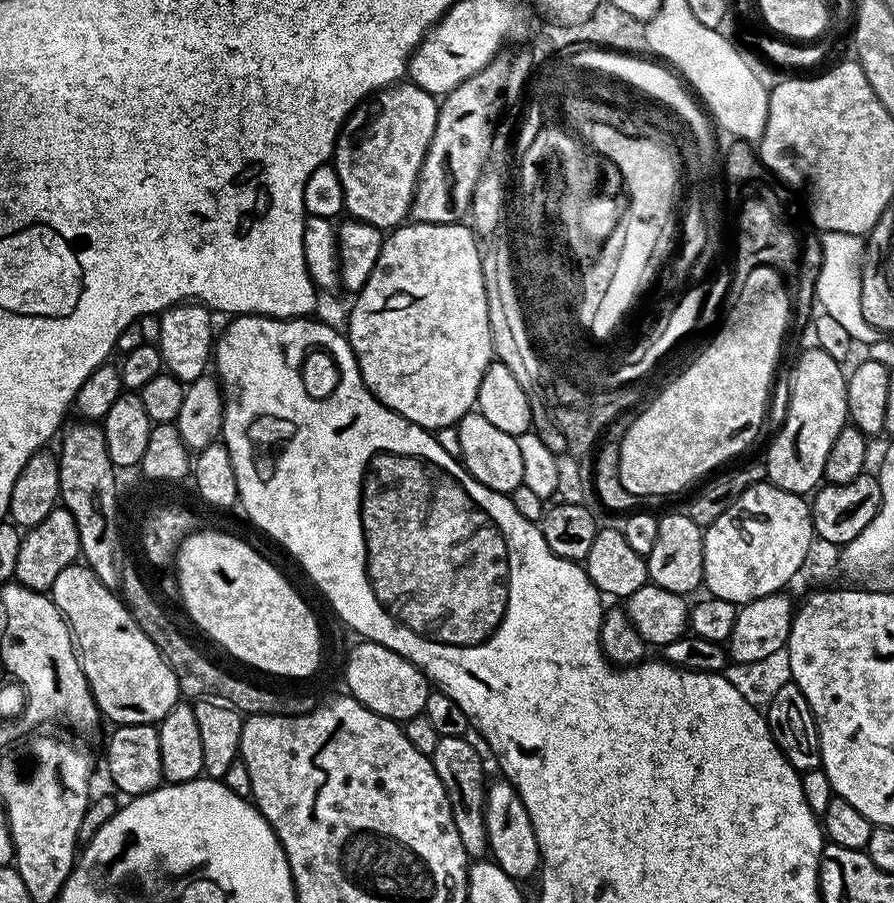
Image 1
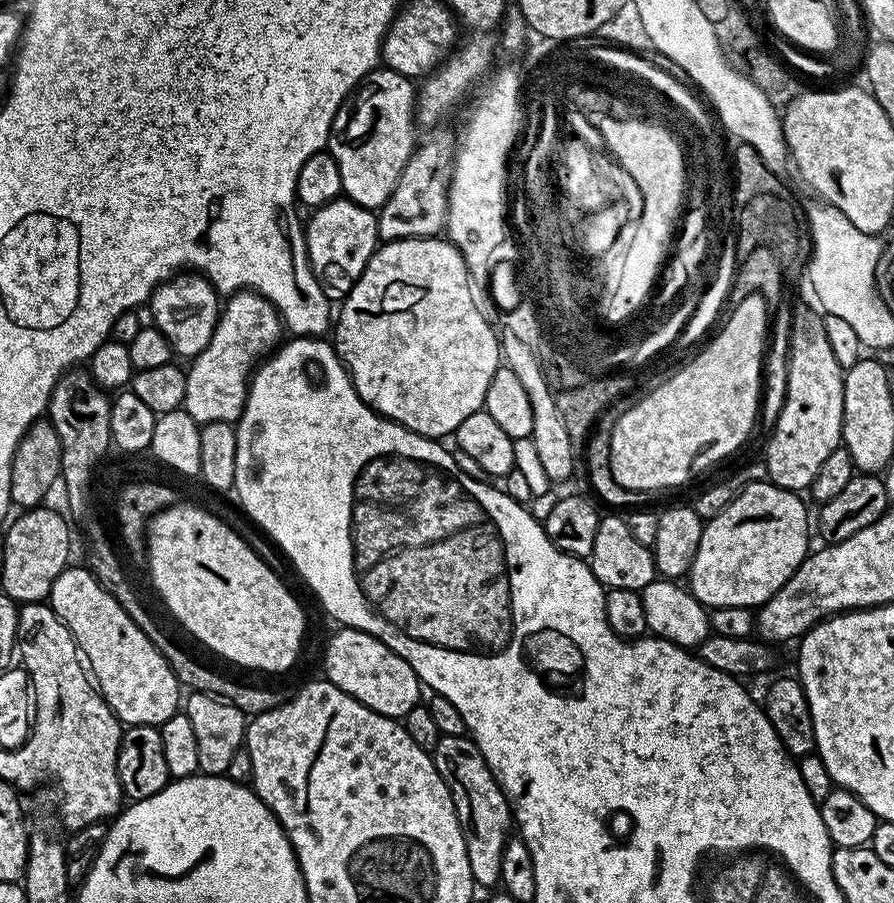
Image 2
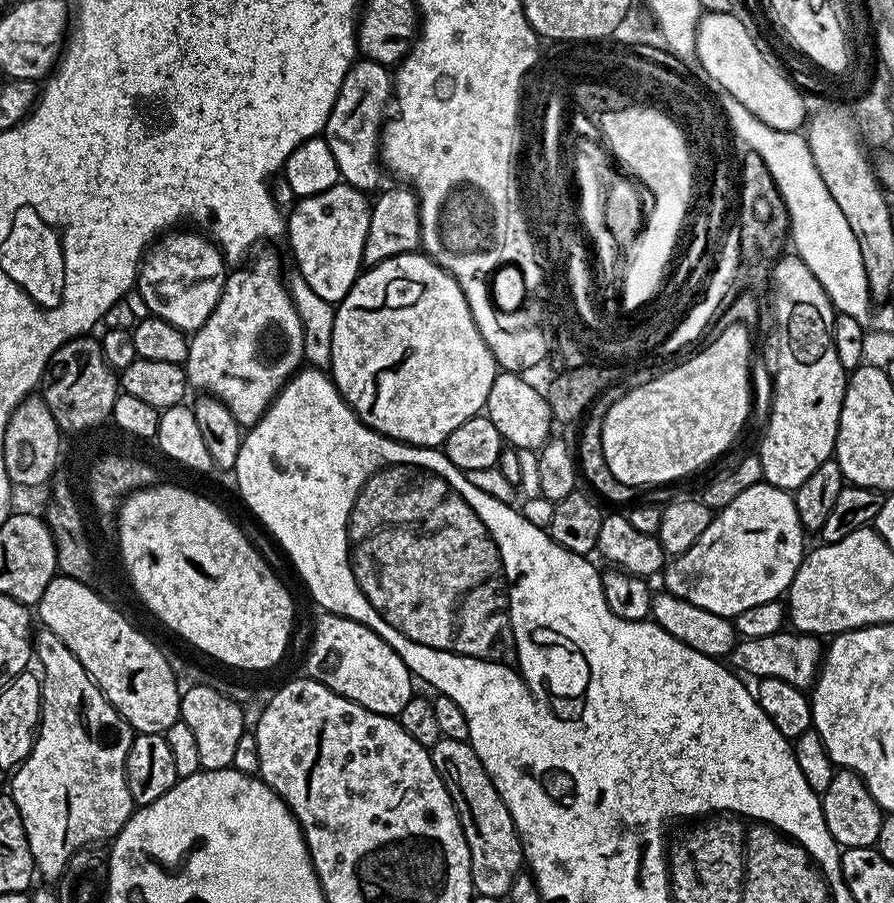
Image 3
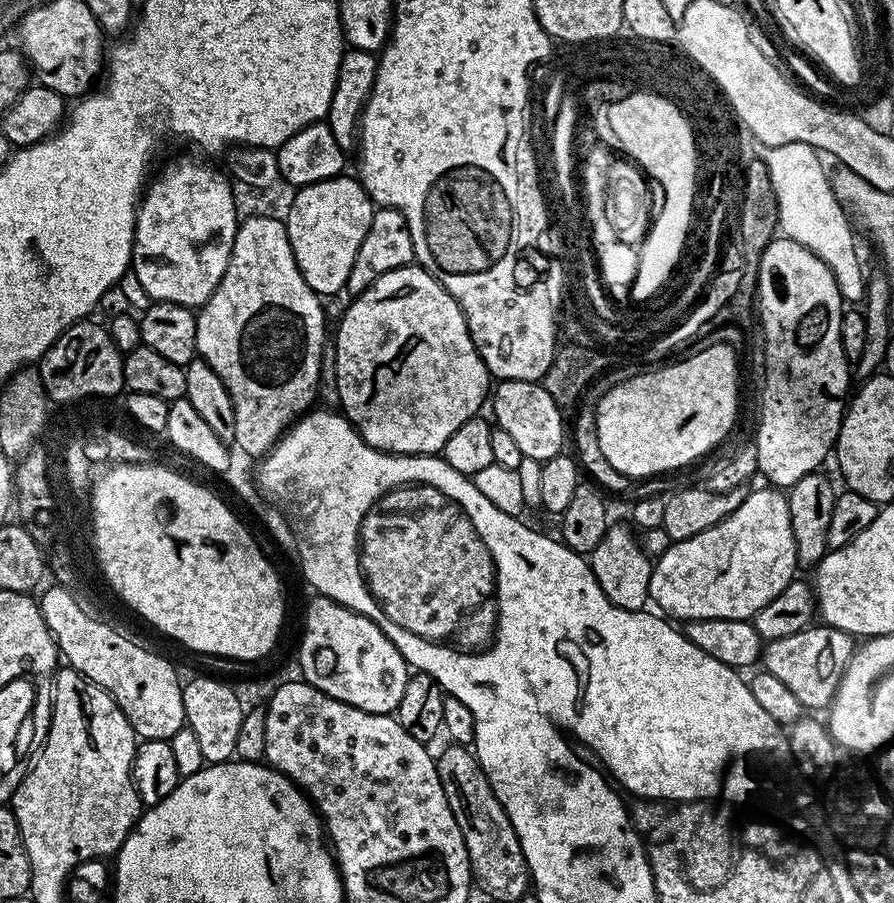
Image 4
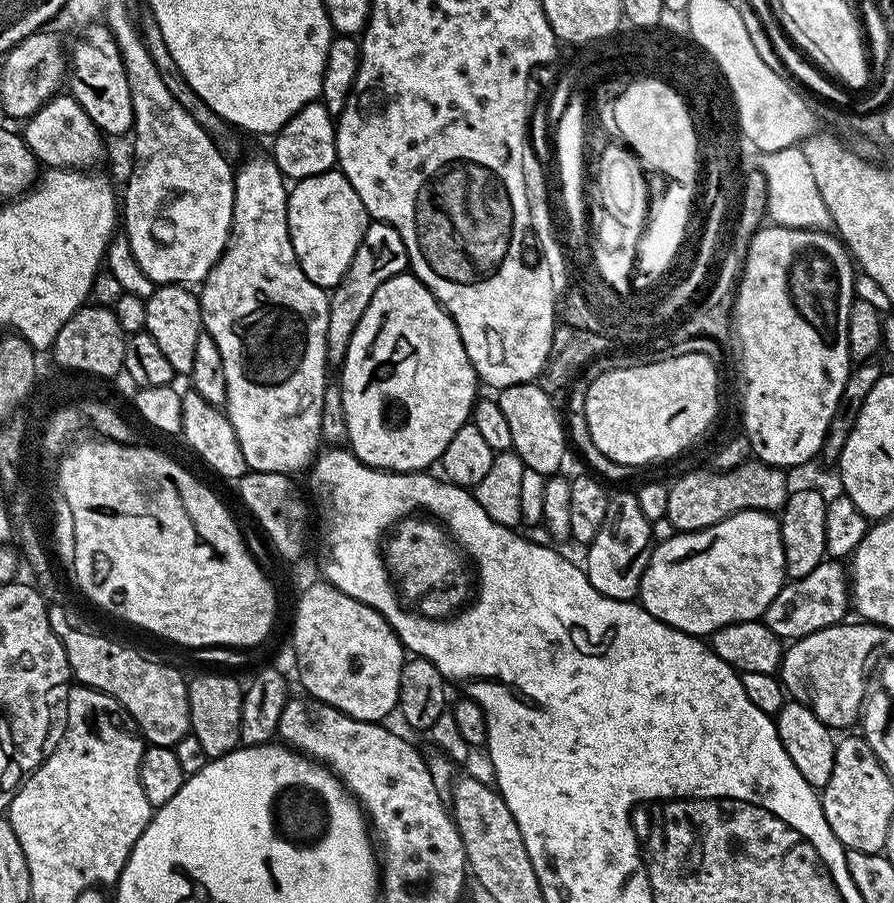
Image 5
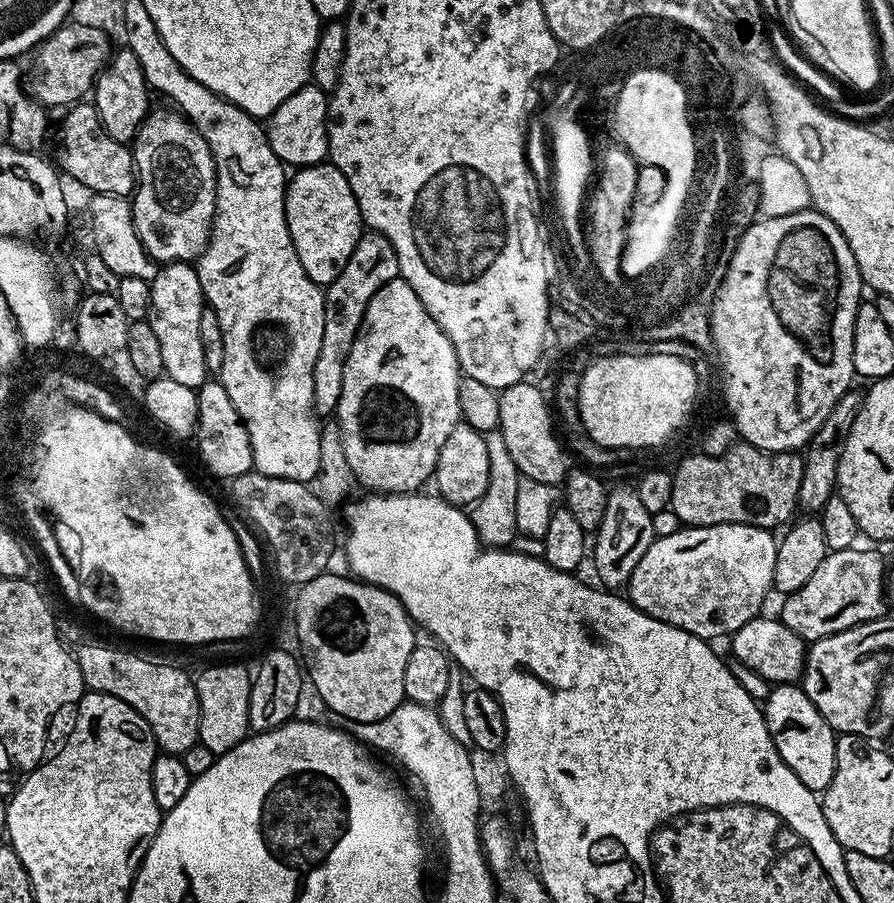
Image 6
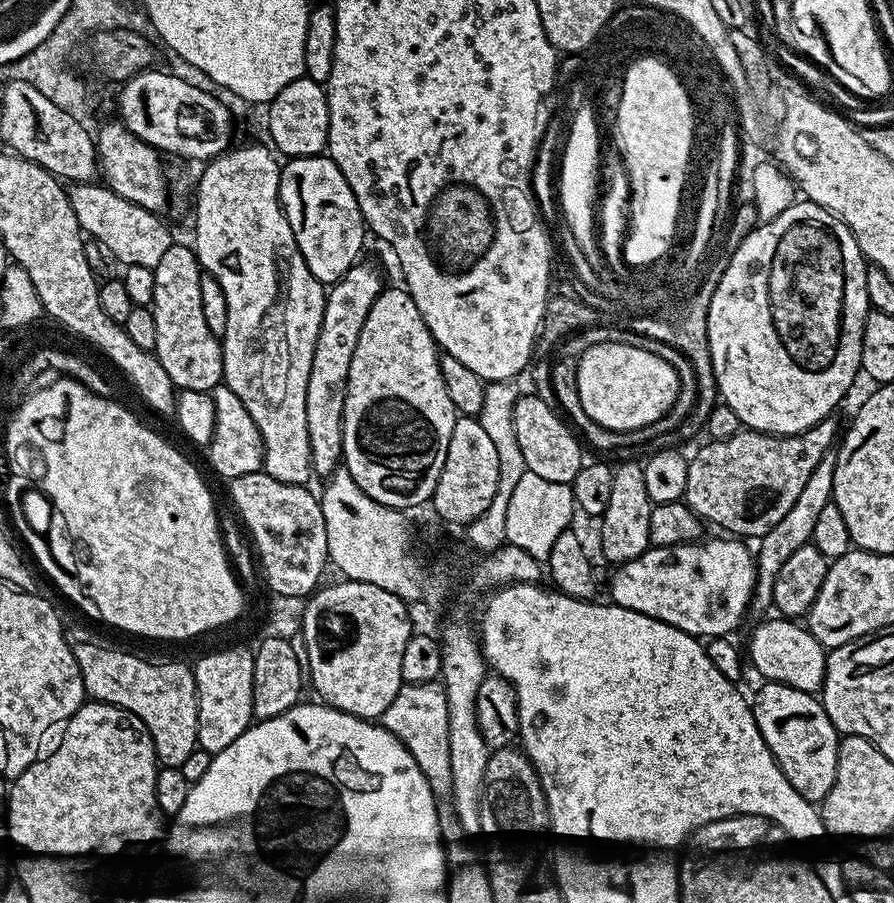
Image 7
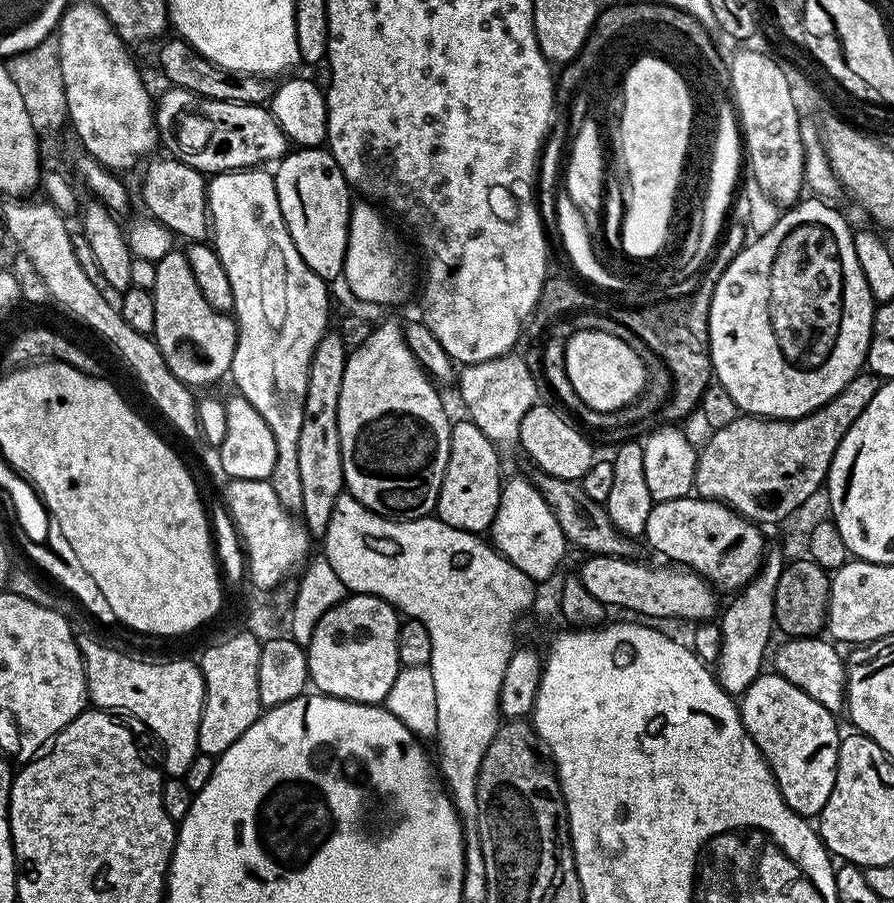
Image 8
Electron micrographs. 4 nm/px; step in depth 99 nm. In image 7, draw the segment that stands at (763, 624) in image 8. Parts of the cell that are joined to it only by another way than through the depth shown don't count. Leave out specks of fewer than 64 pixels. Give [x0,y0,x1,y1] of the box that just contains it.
[751,450,836,612]

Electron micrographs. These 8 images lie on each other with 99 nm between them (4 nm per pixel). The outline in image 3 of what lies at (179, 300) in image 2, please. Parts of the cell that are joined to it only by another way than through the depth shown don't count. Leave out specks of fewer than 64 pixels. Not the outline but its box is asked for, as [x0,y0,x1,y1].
[134,230,226,334]

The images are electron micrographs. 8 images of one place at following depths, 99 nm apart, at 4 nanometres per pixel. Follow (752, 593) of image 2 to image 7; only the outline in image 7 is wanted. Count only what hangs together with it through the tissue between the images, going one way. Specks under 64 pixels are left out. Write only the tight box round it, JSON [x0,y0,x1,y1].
[611,538,756,638]

